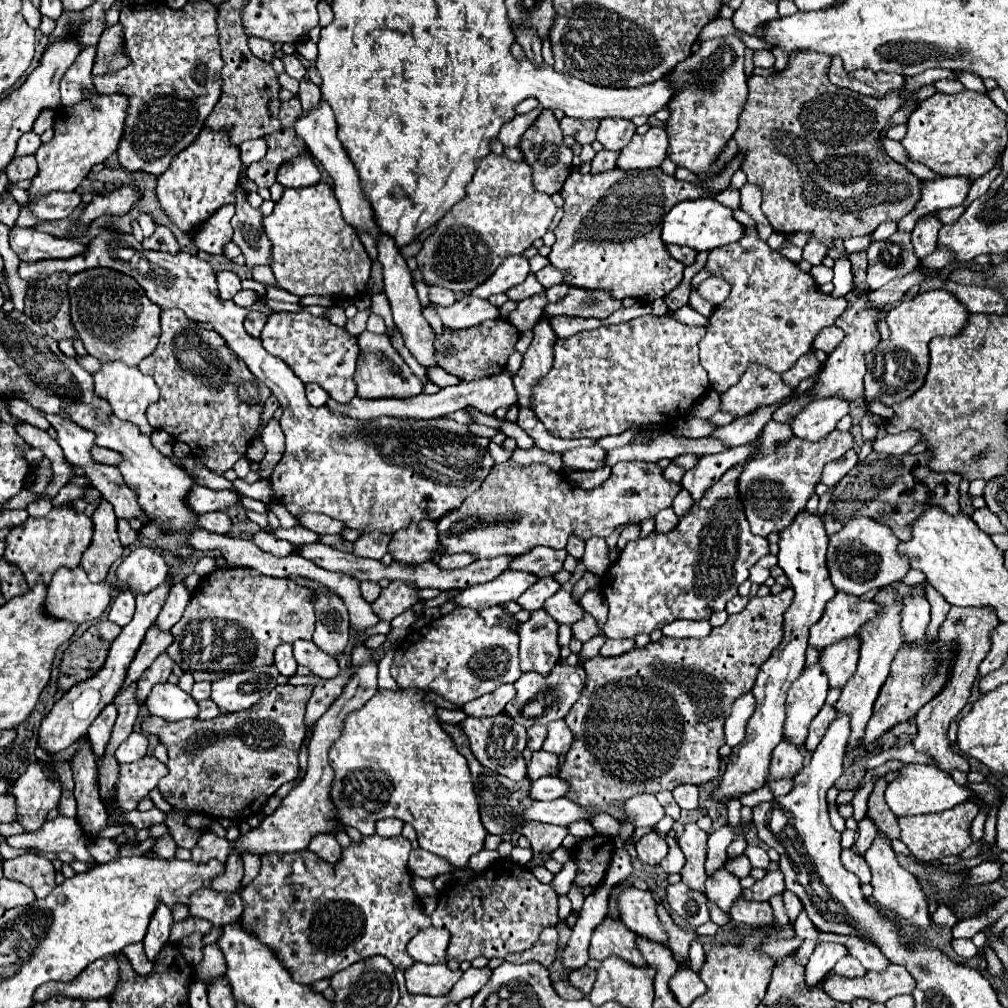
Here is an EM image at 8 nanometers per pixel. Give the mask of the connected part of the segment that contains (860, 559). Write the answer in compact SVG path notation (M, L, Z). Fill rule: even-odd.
M857 518L845 524L837 534L829 538L827 568L833 586L839 592L861 596L873 588L883 588L895 580L905 578L909 572L909 560L897 554L897 536L889 526L873 522L869 518Z

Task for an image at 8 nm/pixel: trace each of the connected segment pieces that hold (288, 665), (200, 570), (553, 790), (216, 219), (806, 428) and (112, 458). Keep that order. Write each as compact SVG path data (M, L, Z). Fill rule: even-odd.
M281 644L279 648L275 648L275 666L279 668L281 674L285 676L293 676L297 670L297 662L293 658L293 648L291 644Z
M204 557L195 566L195 572L201 577L205 577L211 574L211 572L217 568L216 559L211 557Z
M555 774L555 776L545 776L545 778L535 780L531 784L529 794L533 800L555 800L555 798L565 796L569 790L571 790L571 786L567 784L567 780L563 780Z
M223 206L219 208L197 232L195 246L209 254L221 254L223 244L231 242L231 218L235 214L235 206Z
M825 398L825 400L815 400L811 402L805 412L801 412L795 420L793 420L793 428L799 428L797 436L807 438L807 440L821 440L825 436L829 436L831 430L835 430L837 422L849 414L849 404L845 404L845 400L833 400L833 398Z
M95 446L91 454L93 454L95 462L101 462L101 464L111 464L111 466L117 466L117 464L119 464L119 460L123 460L123 458L119 456L119 452L109 450L109 448L99 448L99 446Z

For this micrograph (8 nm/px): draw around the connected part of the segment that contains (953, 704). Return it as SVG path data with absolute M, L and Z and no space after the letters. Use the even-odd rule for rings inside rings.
M951 606L949 614L947 614L947 620L939 628L939 640L945 642L945 644L951 644L953 662L951 662L951 668L949 668L949 680L943 686L943 690L931 702L927 702L915 716L917 736L913 740L913 746L915 746L915 750L919 750L919 752L927 754L929 758L933 758L935 766L939 766L949 776L951 776L953 770L961 770L965 774L971 772L969 770L969 762L965 760L965 756L961 756L959 752L951 750L951 744L947 740L947 728L949 728L949 722L967 704L967 700L971 696L973 682L977 678L977 668L979 668L981 660L987 656L987 652L991 648L991 632L999 624L1001 622L997 620L995 612L991 612L991 608L959 608L959 606Z

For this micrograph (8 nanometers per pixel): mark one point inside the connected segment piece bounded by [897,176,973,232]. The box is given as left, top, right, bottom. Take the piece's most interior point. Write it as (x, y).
(946, 192)

